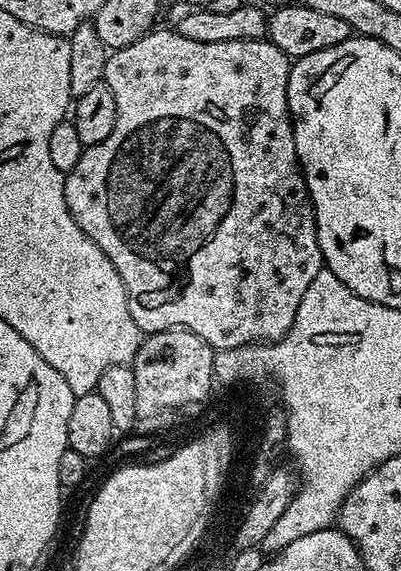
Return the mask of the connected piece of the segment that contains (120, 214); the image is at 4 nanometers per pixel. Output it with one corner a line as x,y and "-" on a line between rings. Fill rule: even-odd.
153,28
134,43
109,52
103,84
108,85
114,95
114,131
110,131
110,136
102,139
102,143
87,146
82,159
78,159
78,164
65,176
63,193
68,215
82,227
87,240
102,247
108,264
114,267
117,278
126,287
130,315
141,334
161,333
167,329
194,331
194,335
206,339
214,351
277,341
290,331
306,287
310,287
314,275
325,268
316,234
312,196
308,194
304,173
300,170
292,117
288,114
290,58
267,39
198,43
198,39
186,39
175,28
160,28

